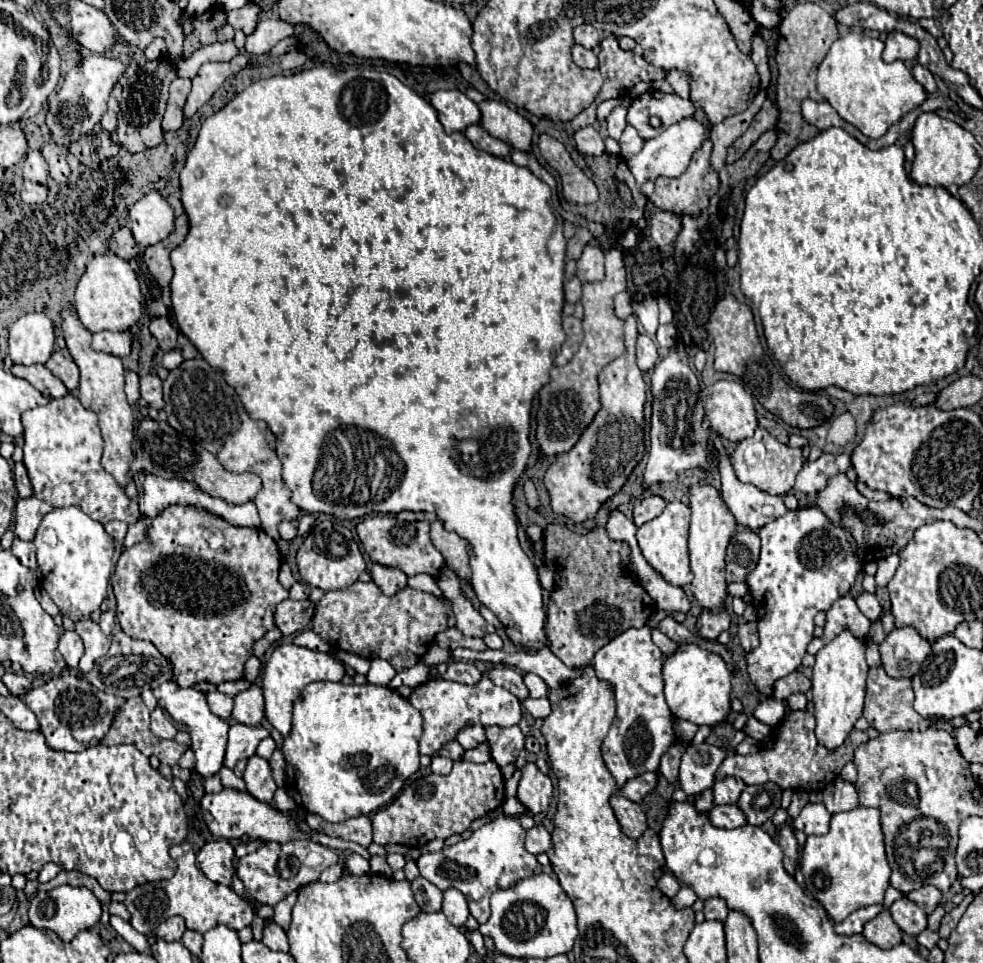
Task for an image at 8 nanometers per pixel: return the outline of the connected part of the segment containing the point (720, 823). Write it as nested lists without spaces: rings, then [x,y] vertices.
[[[715,805],[709,811],[709,819],[715,827],[725,827],[725,829],[735,829],[747,825],[745,813],[737,805]]]

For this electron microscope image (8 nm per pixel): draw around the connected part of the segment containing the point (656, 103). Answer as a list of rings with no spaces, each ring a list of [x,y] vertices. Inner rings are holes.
[[[647,91],[639,95],[629,111],[627,111],[627,121],[637,129],[637,133],[647,141],[657,137],[665,127],[679,123],[681,119],[693,117],[695,115],[695,105],[691,101],[683,101],[679,95],[667,95],[661,91]],[[657,115],[661,119],[661,127],[655,129],[649,125],[649,117]]]

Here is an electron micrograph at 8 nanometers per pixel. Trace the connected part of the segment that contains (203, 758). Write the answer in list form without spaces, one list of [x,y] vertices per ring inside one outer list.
[[[167,681],[161,687],[157,687],[153,693],[155,693],[157,701],[159,701],[159,707],[163,707],[171,715],[171,719],[177,723],[177,727],[181,727],[183,731],[187,731],[191,735],[191,749],[193,749],[195,761],[197,761],[195,771],[201,777],[215,775],[221,769],[221,763],[223,763],[223,757],[225,757],[229,723],[219,719],[219,717],[215,717],[209,711],[205,695],[201,691],[197,691],[197,689],[191,689],[191,687],[183,689],[175,681]]]

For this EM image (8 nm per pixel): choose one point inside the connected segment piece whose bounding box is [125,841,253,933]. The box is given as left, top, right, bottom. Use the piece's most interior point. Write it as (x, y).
(203, 904)

